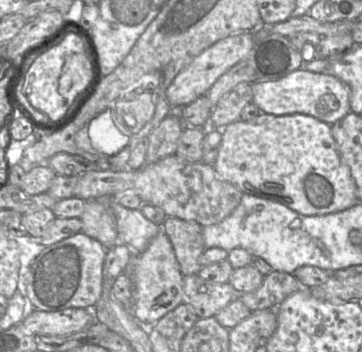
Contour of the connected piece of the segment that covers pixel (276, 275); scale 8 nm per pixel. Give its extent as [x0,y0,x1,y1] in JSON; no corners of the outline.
[237,270,303,311]

